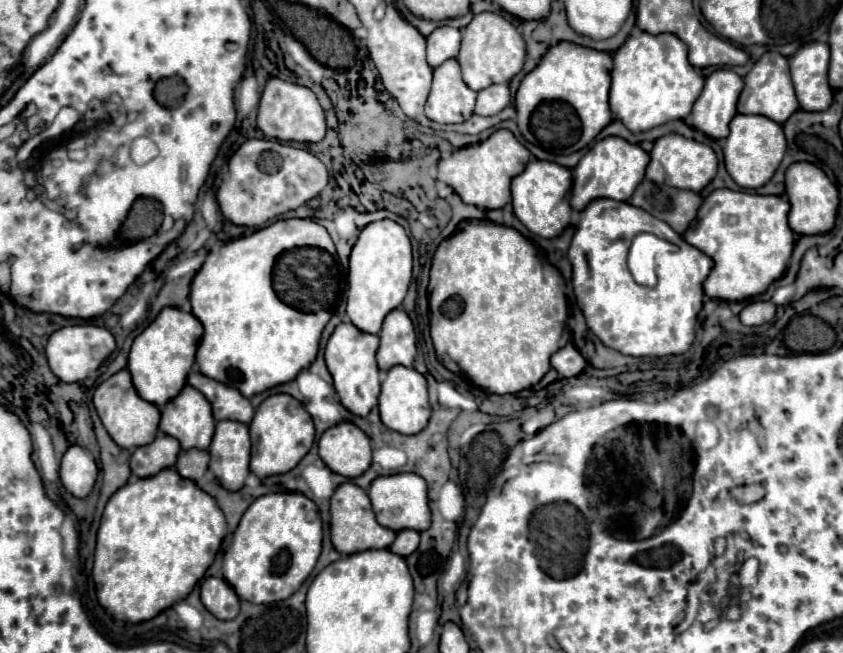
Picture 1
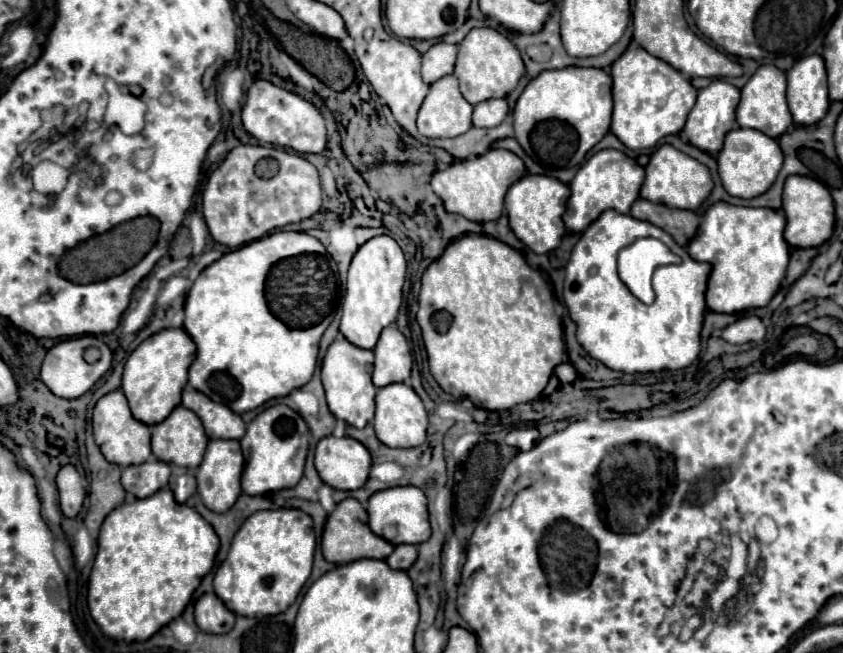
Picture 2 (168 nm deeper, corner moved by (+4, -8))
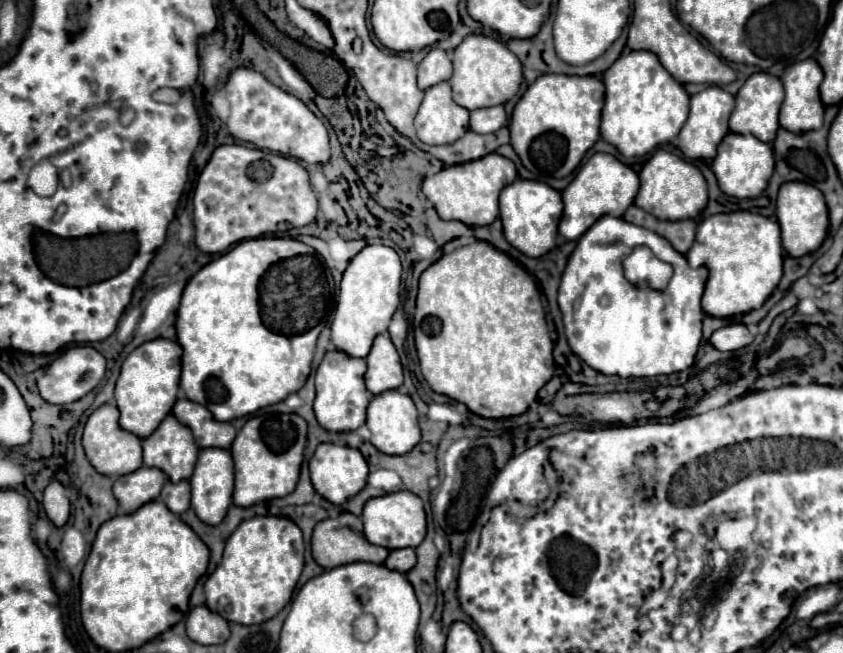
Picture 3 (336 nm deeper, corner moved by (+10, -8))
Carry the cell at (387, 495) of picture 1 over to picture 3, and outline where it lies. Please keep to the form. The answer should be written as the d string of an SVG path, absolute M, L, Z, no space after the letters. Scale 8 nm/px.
M397 491L397 493L387 493L381 497L373 497L365 503L363 507L363 525L365 525L365 537L373 545L381 545L385 549L399 549L399 547L417 547L427 533L425 527L425 509L423 501L411 493L411 491Z

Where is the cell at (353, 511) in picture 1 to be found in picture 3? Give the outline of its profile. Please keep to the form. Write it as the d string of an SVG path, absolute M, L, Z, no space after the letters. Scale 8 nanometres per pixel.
M345 511L341 513L337 519L325 519L325 521L319 521L315 525L315 531L313 531L313 539L311 539L311 551L313 551L313 557L315 561L323 567L323 569L333 569L333 567L339 567L339 565L345 565L345 563L355 563L355 561L371 561L371 563L383 563L389 555L389 549L385 547L377 547L369 541L365 541L361 529L363 523L361 523L361 517Z

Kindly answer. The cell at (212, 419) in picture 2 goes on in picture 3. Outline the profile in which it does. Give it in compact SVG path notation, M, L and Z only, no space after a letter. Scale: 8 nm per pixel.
M179 399L173 407L173 415L193 431L199 447L221 447L229 449L237 431L231 423L213 419L213 413L199 403L189 399Z

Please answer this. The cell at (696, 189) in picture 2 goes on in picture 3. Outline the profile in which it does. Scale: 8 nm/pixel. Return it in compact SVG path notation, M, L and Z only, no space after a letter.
M657 149L651 155L651 159L643 165L639 179L641 179L641 189L635 197L635 205L655 215L657 219L669 219L669 221L695 219L707 205L707 181L701 175L701 171L693 163L669 151Z

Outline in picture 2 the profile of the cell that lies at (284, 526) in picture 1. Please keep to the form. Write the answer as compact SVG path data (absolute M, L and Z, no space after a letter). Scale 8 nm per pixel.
M299 509L257 511L239 527L227 559L215 571L215 595L235 615L253 619L279 615L295 603L301 587L311 575L313 551L315 533L307 513Z

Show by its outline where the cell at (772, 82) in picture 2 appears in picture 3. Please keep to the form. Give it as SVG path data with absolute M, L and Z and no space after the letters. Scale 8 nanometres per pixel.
M753 73L745 83L743 87L739 89L737 93L737 103L735 103L735 109L733 109L733 115L729 119L729 129L733 133L749 133L749 135L755 135L757 139L765 141L765 143L771 143L777 135L777 129L779 129L779 123L777 123L777 111L781 107L781 81L779 77L773 77L769 73Z

